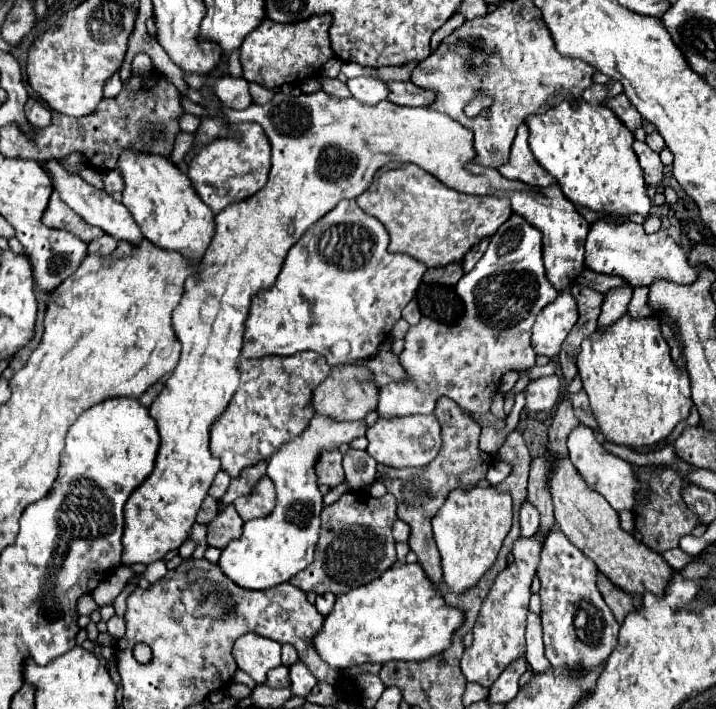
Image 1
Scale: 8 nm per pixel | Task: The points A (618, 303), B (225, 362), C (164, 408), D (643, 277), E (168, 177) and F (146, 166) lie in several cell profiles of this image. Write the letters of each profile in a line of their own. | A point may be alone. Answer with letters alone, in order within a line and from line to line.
A
B C
D
E F

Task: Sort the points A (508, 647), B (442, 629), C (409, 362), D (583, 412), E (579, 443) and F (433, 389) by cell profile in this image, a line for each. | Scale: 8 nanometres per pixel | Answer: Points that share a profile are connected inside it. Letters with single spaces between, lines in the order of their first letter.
A
B
C F
D
E

